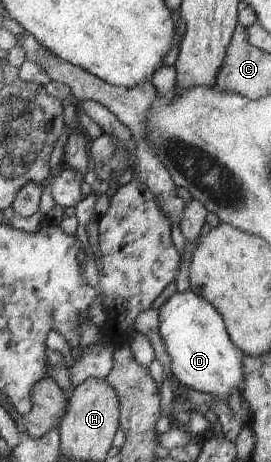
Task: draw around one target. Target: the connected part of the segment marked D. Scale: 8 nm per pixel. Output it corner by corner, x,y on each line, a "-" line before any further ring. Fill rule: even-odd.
177,290
168,299
160,300
158,333
170,356
171,374
186,387
228,400
231,391
240,390
244,377
242,358
244,352
229,338
221,315
196,292

